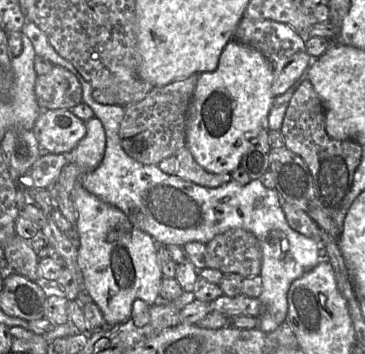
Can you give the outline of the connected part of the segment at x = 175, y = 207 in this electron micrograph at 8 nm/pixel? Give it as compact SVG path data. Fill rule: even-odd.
M28 21L22 29L22 35L29 38L36 55L48 59L54 65L64 67L75 75L82 86L82 102L91 107L94 117L104 126L106 147L103 160L95 170L81 176L81 185L100 200L120 209L134 227L149 234L161 245L182 247L193 241L206 244L218 234L238 228L254 234L262 251L262 293L258 299L264 312L258 317L258 329L267 334L285 322L288 313L287 293L292 282L326 259L321 245L316 240L296 232L289 226L278 191L265 187L260 179L251 180L246 185L232 179L216 188L202 187L176 175L166 174L157 165L145 165L134 160L123 150L119 138L125 107L96 102L92 97L94 89L91 85L69 61L55 51L47 35L35 23ZM256 198L263 199L262 208L255 208Z

